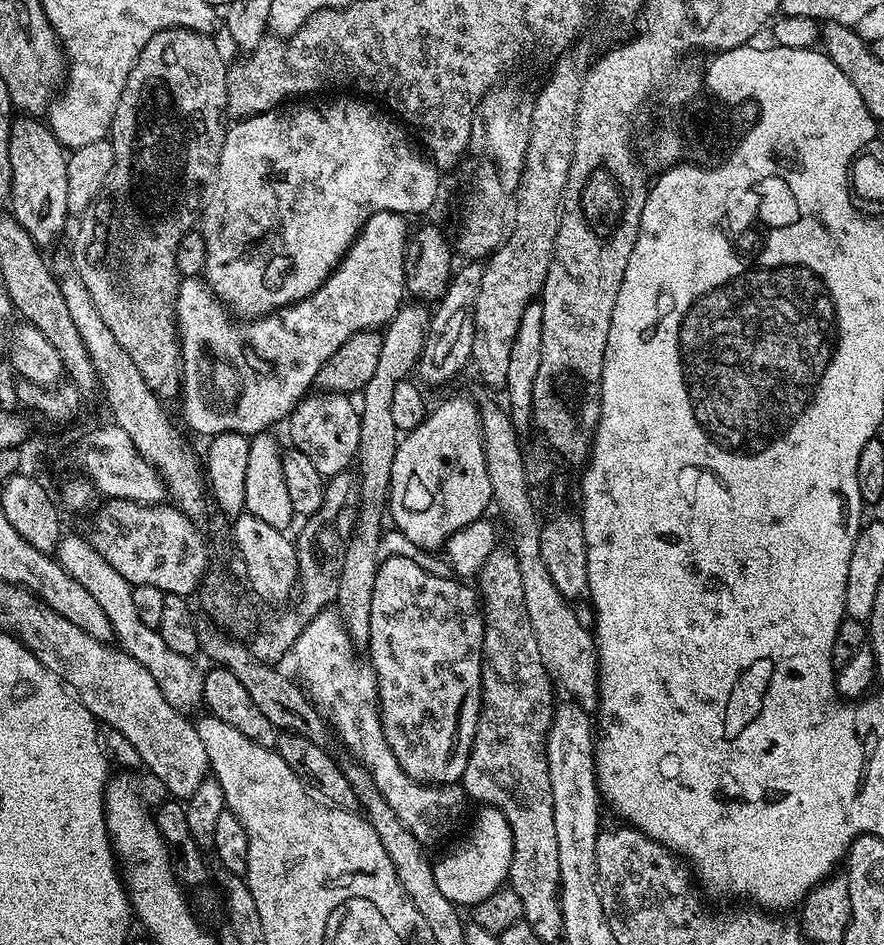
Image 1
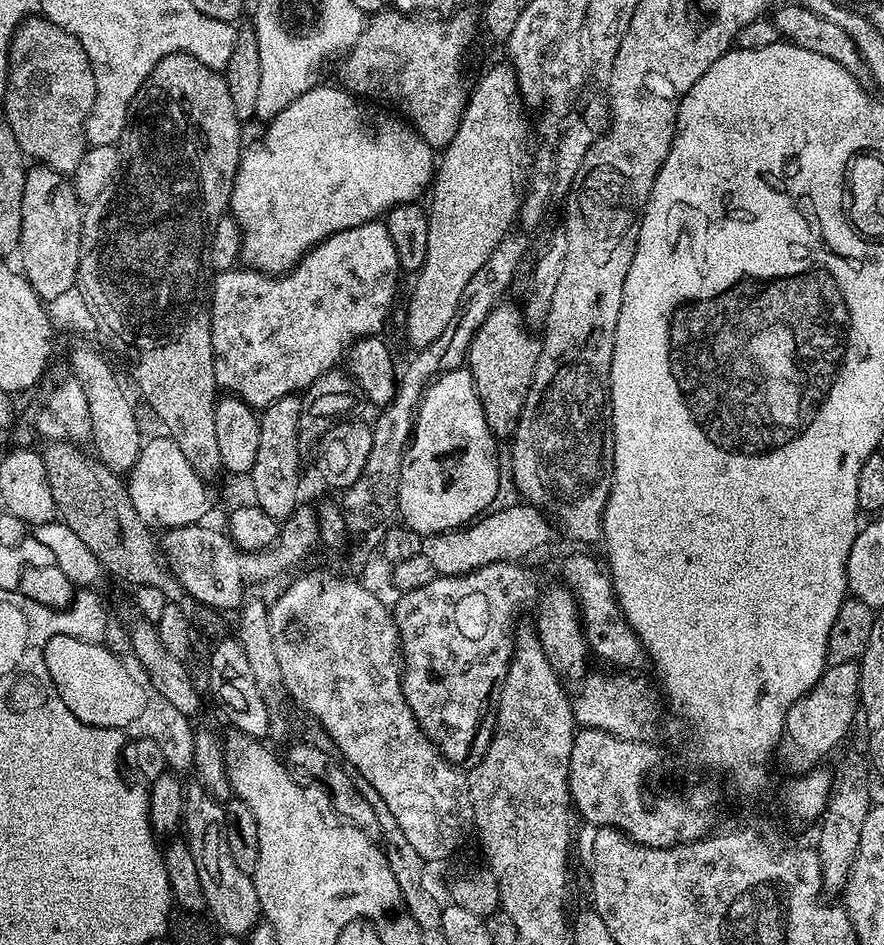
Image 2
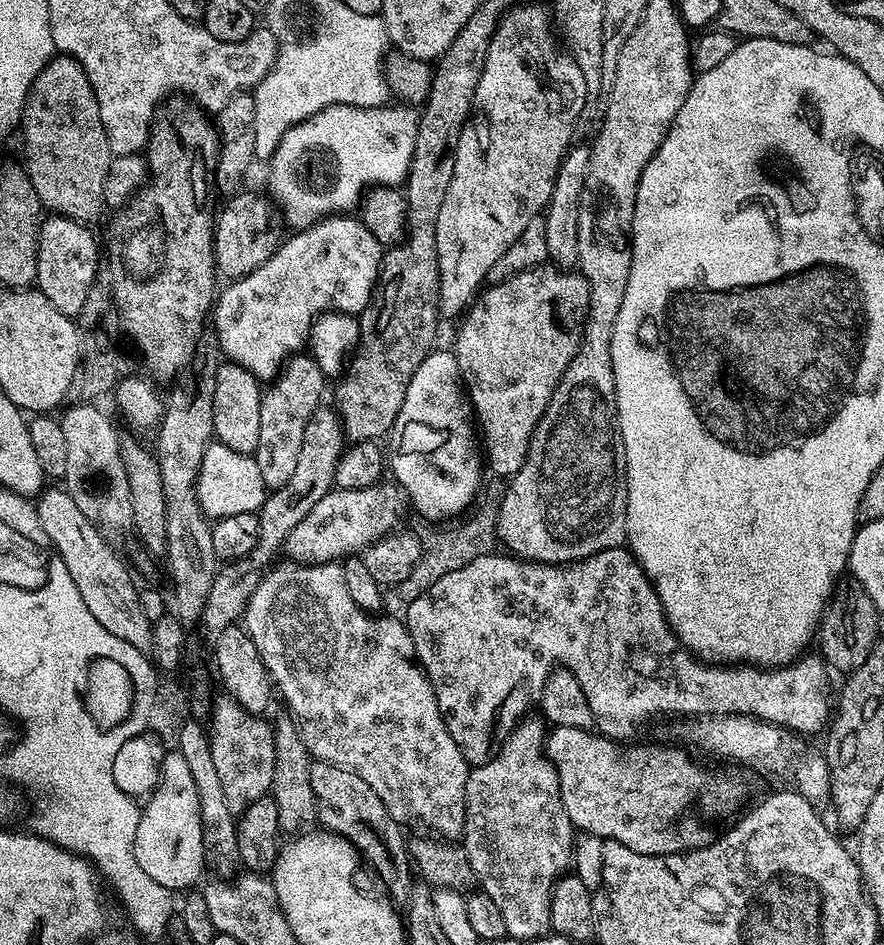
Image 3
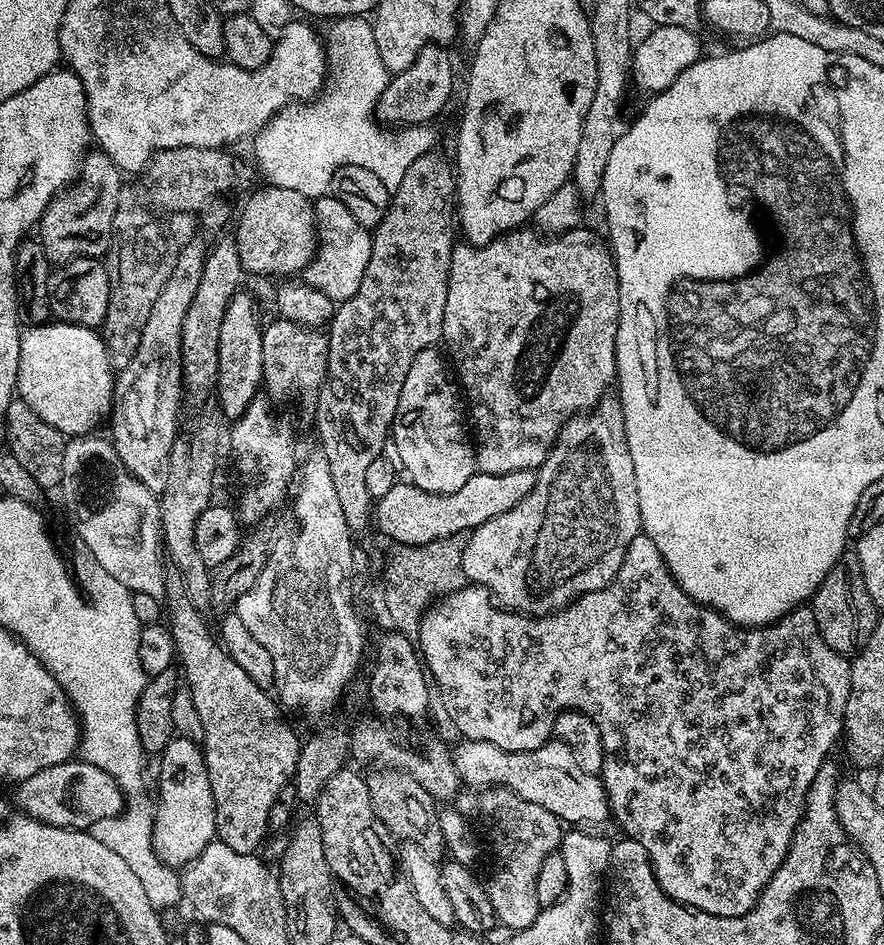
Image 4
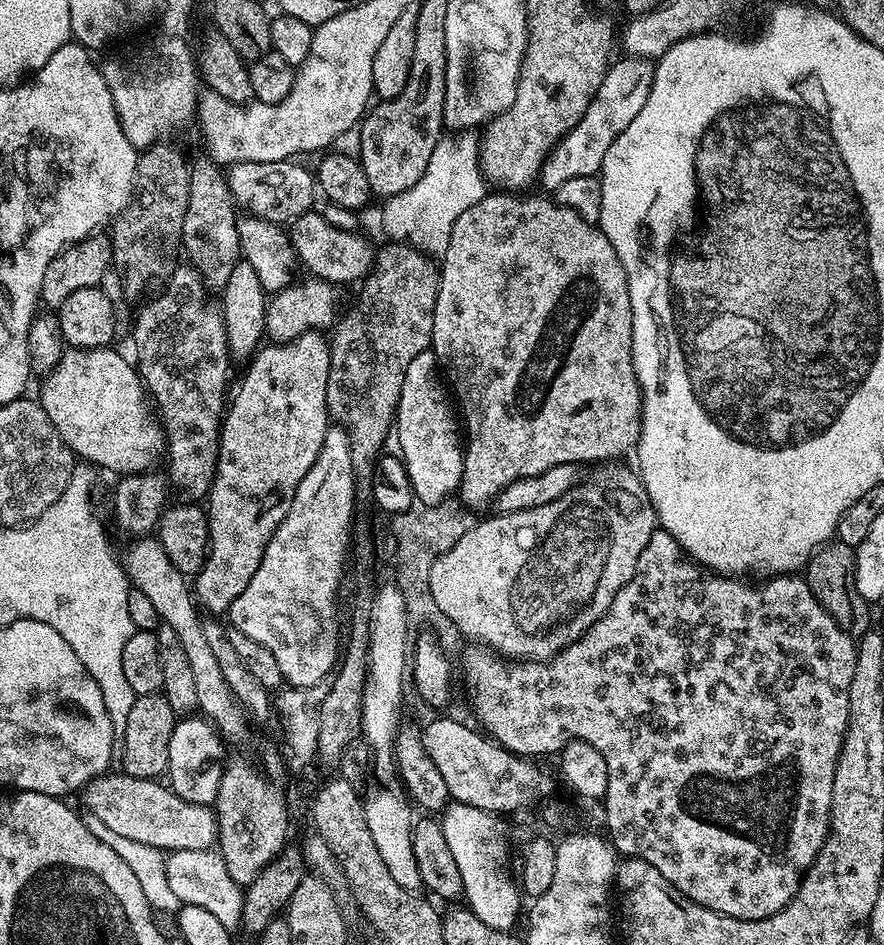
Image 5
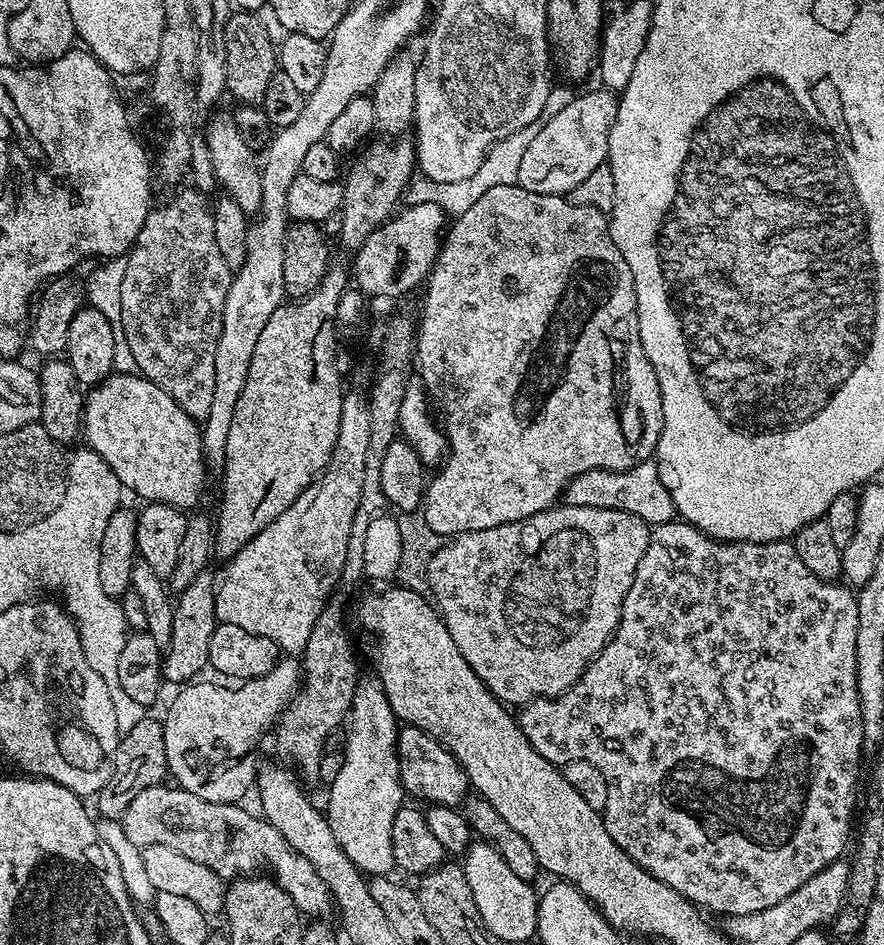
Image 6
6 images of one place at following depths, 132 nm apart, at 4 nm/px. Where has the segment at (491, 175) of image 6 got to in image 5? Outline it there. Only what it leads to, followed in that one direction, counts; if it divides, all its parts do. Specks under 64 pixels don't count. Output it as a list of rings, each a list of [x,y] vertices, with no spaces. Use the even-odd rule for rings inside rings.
[[[466,130],[456,140],[443,137],[430,156],[426,173],[410,190],[387,197],[380,212],[380,228],[387,239],[410,244],[425,255],[442,258],[449,246],[454,222],[465,210],[487,195],[488,184],[480,171],[480,139]]]

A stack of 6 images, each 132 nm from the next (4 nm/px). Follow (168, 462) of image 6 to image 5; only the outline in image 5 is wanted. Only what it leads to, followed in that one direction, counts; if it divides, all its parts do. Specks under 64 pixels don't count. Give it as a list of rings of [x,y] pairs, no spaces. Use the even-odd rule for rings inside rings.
[[[109,346],[107,348],[68,348],[64,352],[61,360],[56,367],[43,379],[44,385],[40,388],[38,394],[38,401],[42,409],[46,412],[46,417],[53,424],[55,430],[61,435],[62,442],[74,453],[81,461],[87,462],[97,469],[105,468],[108,472],[116,472],[115,474],[131,474],[134,472],[147,472],[155,469],[156,463],[161,463],[162,457],[166,452],[166,441],[164,438],[163,427],[155,415],[148,413],[149,401],[146,399],[146,389],[140,379],[139,372],[136,371],[133,361],[128,360],[120,352],[115,352],[115,347]]]

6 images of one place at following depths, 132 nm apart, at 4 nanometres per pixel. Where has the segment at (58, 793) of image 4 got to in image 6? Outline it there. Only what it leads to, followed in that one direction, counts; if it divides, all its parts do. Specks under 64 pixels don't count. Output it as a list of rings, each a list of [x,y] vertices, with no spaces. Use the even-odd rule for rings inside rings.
[[[164,782],[150,786],[149,789],[142,790],[126,806],[122,823],[126,838],[130,838],[130,842],[134,842],[141,850],[150,846],[170,846],[170,850],[174,850],[186,858],[191,858],[194,862],[202,862],[202,866],[206,866],[206,870],[214,870],[214,874],[218,874],[225,882],[231,882],[241,876],[263,873],[264,867],[268,864],[269,870],[267,869],[267,871],[270,873],[271,879],[275,880],[278,887],[286,894],[290,894],[301,917],[313,916],[316,919],[313,921],[324,922],[327,921],[324,919],[328,915],[333,915],[334,901],[326,882],[322,882],[322,878],[318,878],[318,872],[314,870],[314,866],[310,866],[310,862],[306,862],[306,858],[302,858],[302,854],[298,854],[298,850],[294,850],[282,838],[282,834],[278,834],[278,830],[274,830],[274,826],[270,826],[270,822],[265,820],[263,815],[257,814],[255,811],[253,811],[254,813],[247,812],[246,809],[240,808],[244,806],[239,803],[206,802],[206,798],[198,798],[198,794],[190,794],[182,787],[167,788],[167,786],[168,784]]]

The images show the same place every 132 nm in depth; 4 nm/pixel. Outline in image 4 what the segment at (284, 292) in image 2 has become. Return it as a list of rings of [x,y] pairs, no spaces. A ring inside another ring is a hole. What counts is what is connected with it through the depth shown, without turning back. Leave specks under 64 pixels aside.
[[[331,194],[320,196],[314,201],[316,214],[316,256],[304,268],[303,283],[314,290],[322,290],[326,298],[333,302],[349,300],[358,294],[358,285],[362,282],[362,274],[366,274],[366,265],[370,263],[372,249],[372,232],[363,228],[360,223]]]

